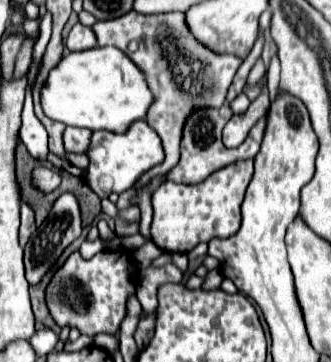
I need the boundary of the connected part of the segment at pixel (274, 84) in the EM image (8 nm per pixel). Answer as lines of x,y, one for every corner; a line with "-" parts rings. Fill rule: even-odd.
275,55
271,59
269,68
267,70
267,84
268,84
269,98
271,102
275,100
278,94
280,72
281,72
280,61
277,55

